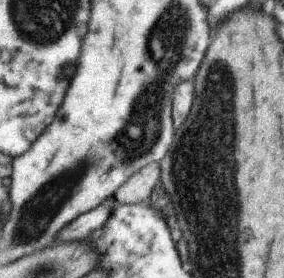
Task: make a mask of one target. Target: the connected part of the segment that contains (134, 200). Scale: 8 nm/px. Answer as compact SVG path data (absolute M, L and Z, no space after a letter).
M159 162L149 164L147 168L143 168L139 174L135 174L117 194L115 200L121 206L135 206L135 204L143 204L151 200L151 194L155 190L155 186L161 180L161 170L163 166Z

